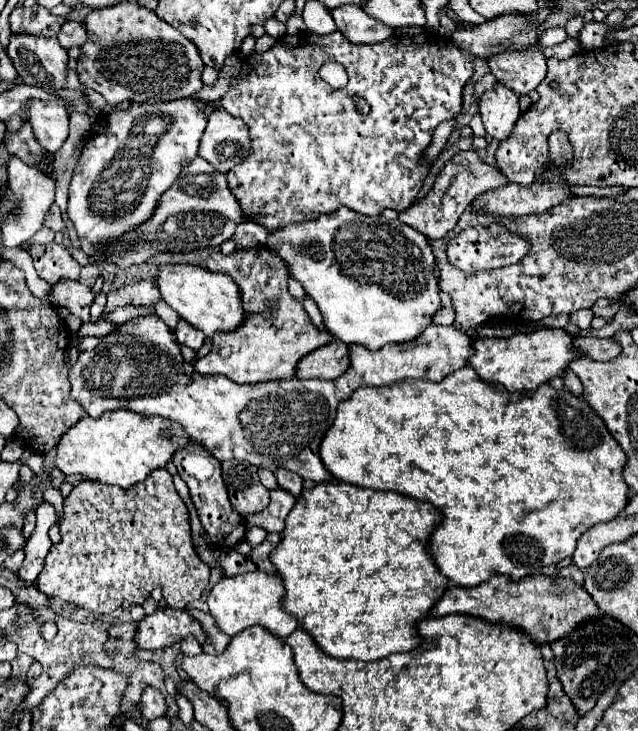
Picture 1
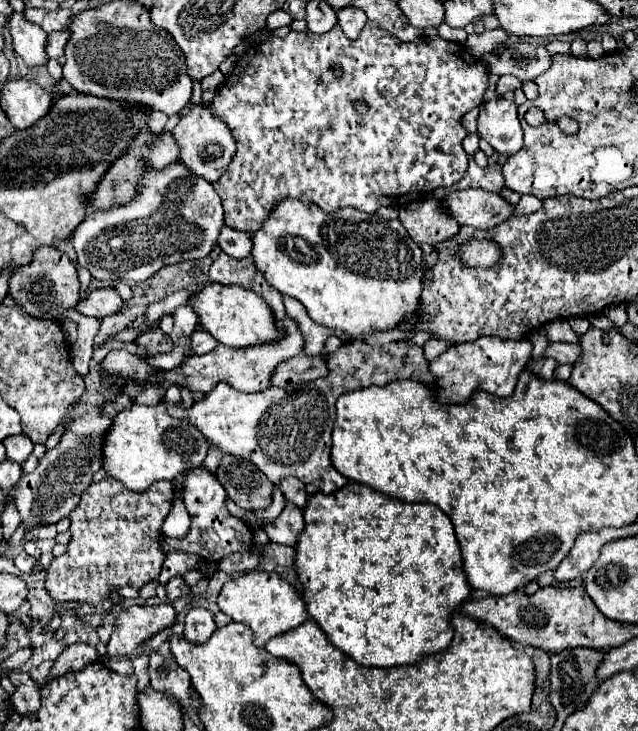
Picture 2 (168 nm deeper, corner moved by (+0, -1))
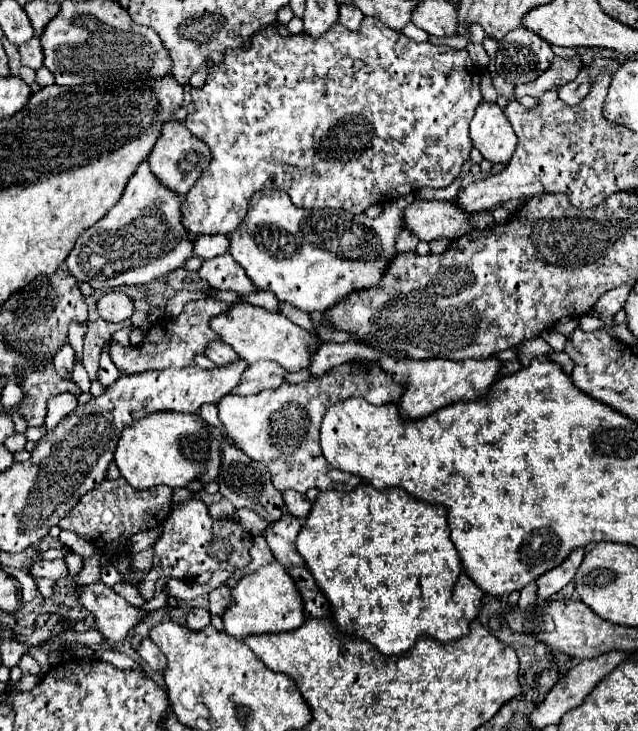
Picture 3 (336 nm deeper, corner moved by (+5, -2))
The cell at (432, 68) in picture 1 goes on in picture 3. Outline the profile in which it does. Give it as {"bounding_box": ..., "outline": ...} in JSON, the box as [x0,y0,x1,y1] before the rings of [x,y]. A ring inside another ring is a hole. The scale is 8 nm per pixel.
{"bounding_box":[183,17,481,235],"outline":[[[365,17],[357,31],[349,31],[341,23],[335,23],[321,39],[313,39],[311,35],[305,35],[305,33],[281,37],[275,31],[275,25],[269,25],[253,37],[247,49],[225,51],[225,59],[221,63],[211,65],[205,85],[201,89],[191,89],[191,97],[193,97],[195,113],[187,115],[185,125],[193,135],[197,135],[199,139],[205,139],[205,143],[209,143],[213,151],[211,165],[203,171],[193,191],[185,195],[183,215],[185,215],[185,227],[189,227],[191,235],[201,235],[201,233],[229,235],[229,231],[233,233],[241,225],[243,217],[247,215],[247,205],[253,193],[263,189],[281,189],[291,197],[291,201],[297,207],[305,207],[305,209],[331,207],[331,209],[347,209],[351,213],[365,213],[365,209],[371,205],[385,205],[391,199],[417,193],[423,187],[447,187],[461,175],[461,167],[469,159],[469,151],[471,151],[469,121],[475,113],[475,107],[481,101],[479,71],[475,65],[471,67],[471,59],[465,49],[457,51],[445,45],[437,47],[429,41],[415,43],[407,39],[405,35],[391,31],[379,19],[373,19],[373,17]],[[355,61],[363,61],[365,67],[355,69]]]}

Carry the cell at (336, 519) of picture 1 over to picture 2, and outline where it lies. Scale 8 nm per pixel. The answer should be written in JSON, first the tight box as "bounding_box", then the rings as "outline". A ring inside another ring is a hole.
{"bounding_box":[296,482,472,666],"outline":[[[348,482],[344,488],[336,490],[334,494],[316,492],[314,496],[310,496],[308,504],[304,508],[304,520],[306,520],[306,526],[296,544],[296,572],[298,572],[300,582],[304,584],[304,600],[308,604],[310,616],[318,622],[318,626],[326,632],[328,640],[338,650],[342,650],[344,654],[348,654],[354,662],[358,662],[362,666],[396,666],[396,664],[414,664],[428,654],[444,650],[452,642],[454,628],[450,628],[450,618],[458,606],[462,606],[464,602],[470,600],[472,586],[468,584],[466,572],[462,568],[462,554],[460,554],[460,546],[456,542],[454,526],[452,526],[450,518],[438,506],[422,504],[422,502],[410,504],[404,500],[394,500],[366,484]]]}

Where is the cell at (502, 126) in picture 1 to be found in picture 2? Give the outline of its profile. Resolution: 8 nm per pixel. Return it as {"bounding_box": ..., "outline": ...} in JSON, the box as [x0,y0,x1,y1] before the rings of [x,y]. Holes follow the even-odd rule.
{"bounding_box":[478,98,522,156],"outline":[[[506,98],[484,102],[478,114],[478,134],[500,154],[512,156],[522,148],[522,126],[516,104]]]}

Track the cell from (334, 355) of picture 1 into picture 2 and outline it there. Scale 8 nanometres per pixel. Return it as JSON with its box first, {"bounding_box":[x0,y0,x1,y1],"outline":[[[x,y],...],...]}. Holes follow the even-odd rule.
{"bounding_box":[270,354,326,388],"outline":[[[298,354],[294,358],[288,358],[286,362],[280,362],[274,368],[274,374],[270,376],[270,386],[284,388],[288,384],[312,382],[322,376],[326,376],[326,360],[322,356],[310,358],[306,354]]]}

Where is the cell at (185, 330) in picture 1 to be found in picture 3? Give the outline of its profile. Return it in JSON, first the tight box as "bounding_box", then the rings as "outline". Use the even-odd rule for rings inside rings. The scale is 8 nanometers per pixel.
{"bounding_box":[205,341,237,365],"outline":[[[211,341],[205,345],[205,357],[209,357],[215,365],[223,365],[233,363],[233,359],[237,359],[237,353],[223,341]]]}

